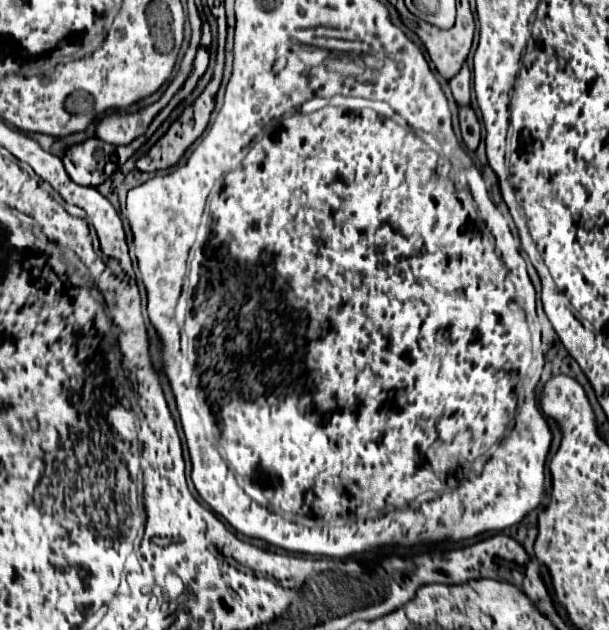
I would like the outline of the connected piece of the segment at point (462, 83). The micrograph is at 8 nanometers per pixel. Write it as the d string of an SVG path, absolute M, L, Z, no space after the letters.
M468 65L462 67L462 71L450 79L450 89L458 105L468 105L470 103L470 71Z

